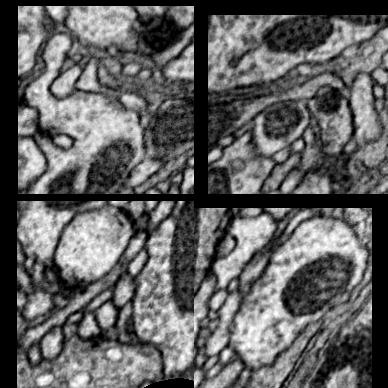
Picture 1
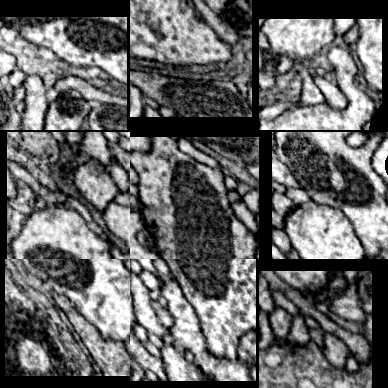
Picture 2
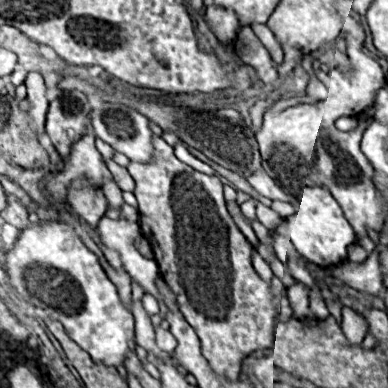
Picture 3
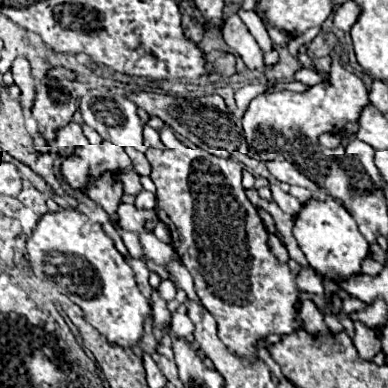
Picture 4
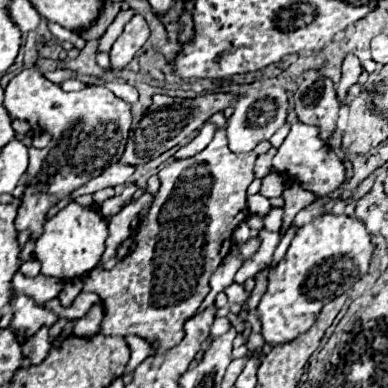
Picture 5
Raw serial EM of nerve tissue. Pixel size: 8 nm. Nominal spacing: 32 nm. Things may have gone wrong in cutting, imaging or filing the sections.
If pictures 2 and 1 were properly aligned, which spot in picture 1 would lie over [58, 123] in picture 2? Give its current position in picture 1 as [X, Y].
[339, 121]

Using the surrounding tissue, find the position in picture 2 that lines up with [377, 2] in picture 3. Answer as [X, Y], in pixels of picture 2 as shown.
[368, 36]

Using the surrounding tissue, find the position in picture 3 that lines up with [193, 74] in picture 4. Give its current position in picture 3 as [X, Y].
[206, 88]

